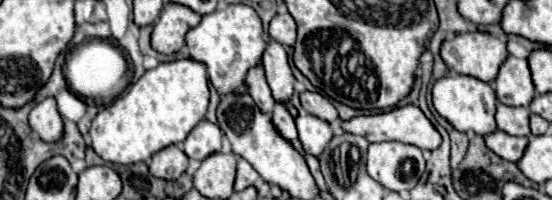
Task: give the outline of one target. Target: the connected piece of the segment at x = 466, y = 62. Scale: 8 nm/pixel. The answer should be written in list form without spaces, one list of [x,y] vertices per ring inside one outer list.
[[[486,32],[454,34],[442,42],[440,56],[450,70],[474,76],[482,82],[496,78],[500,64],[506,60],[506,44]]]

